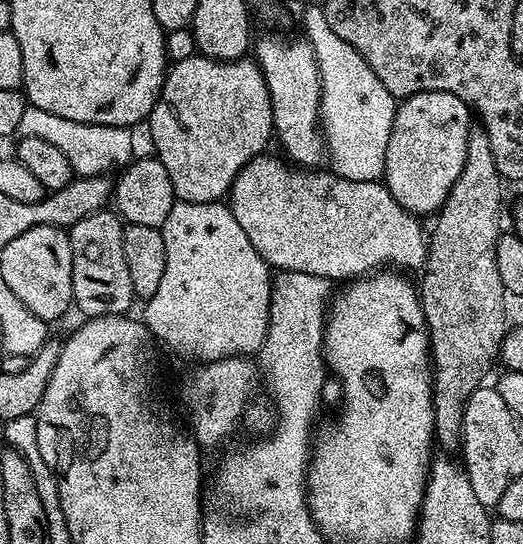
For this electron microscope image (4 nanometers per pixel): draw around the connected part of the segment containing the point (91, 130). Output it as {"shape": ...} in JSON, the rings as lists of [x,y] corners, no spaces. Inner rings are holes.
{"shape":[[[30,105],[21,117],[18,134],[45,137],[45,141],[53,141],[53,145],[57,145],[57,149],[61,149],[61,153],[69,157],[71,166],[77,169],[80,176],[107,175],[110,167],[122,169],[132,162],[136,154],[135,143],[131,140],[132,132],[126,127],[69,121],[69,117],[57,117],[57,113],[45,113],[45,109],[37,109]]]}

